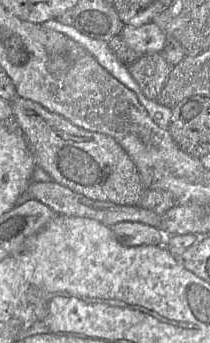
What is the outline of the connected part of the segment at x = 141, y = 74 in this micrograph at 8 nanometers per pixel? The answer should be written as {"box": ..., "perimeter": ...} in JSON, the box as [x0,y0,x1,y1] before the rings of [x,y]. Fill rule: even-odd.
{"box":[128,52,173,101],"perimeter":[[[158,52],[141,56],[128,70],[144,96],[156,101],[173,67]]]}

